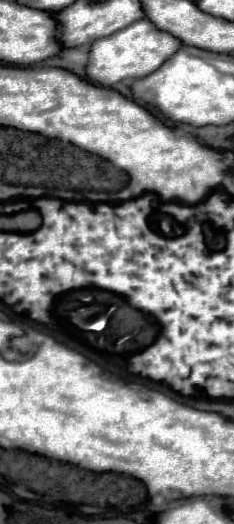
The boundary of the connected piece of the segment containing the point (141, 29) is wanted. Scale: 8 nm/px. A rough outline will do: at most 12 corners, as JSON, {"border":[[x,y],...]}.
{"border":[[150,19],[90,47],[86,75],[112,87],[160,69],[180,47]]}

